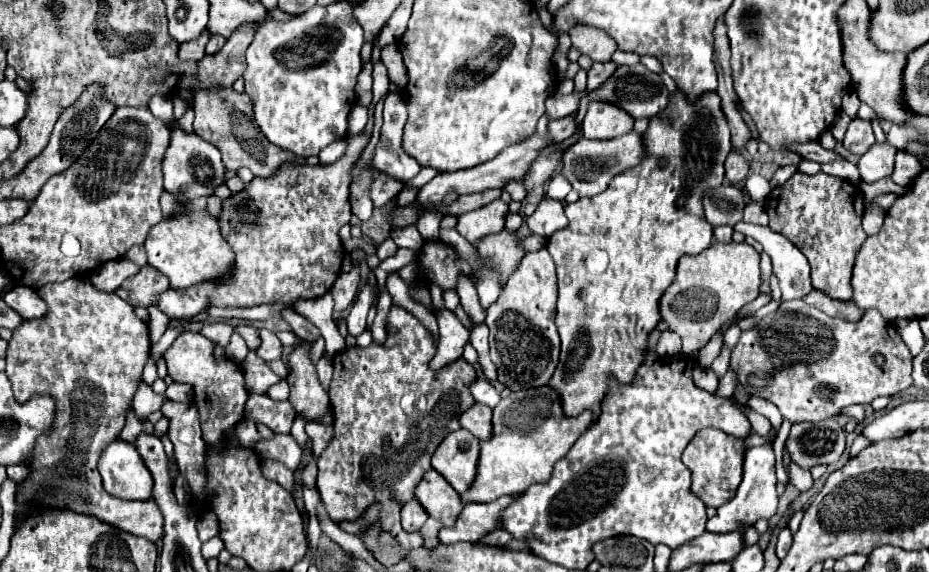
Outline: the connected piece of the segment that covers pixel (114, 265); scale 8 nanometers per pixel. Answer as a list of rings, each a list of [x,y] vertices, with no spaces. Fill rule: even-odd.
[[[114,259],[110,263],[104,263],[94,275],[90,277],[94,281],[94,287],[100,287],[102,291],[116,291],[130,275],[136,275],[140,267],[132,263],[130,259]]]

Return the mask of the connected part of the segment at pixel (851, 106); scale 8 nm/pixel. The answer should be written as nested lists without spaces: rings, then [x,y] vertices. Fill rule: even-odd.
[[[854,90],[851,91],[850,94],[846,94],[843,97],[841,106],[842,111],[844,111],[851,119],[854,119],[859,109],[859,101],[856,92]]]

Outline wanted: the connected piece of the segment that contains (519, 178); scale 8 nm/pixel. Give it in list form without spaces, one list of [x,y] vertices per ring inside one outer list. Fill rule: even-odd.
[[[542,115],[538,125],[536,125],[536,131],[534,135],[530,135],[528,139],[516,143],[516,145],[510,145],[506,147],[502,153],[498,153],[492,161],[486,161],[478,167],[472,167],[472,169],[466,169],[466,171],[454,171],[454,173],[438,173],[430,183],[426,183],[420,193],[418,193],[418,201],[420,203],[440,203],[444,199],[446,193],[450,191],[456,191],[458,195],[468,195],[468,193],[482,193],[486,189],[504,189],[506,183],[510,181],[516,181],[516,183],[524,183],[524,177],[526,173],[530,171],[532,163],[536,161],[536,157],[540,155],[540,151],[544,147],[548,147],[552,143],[552,137],[548,133],[548,115]]]

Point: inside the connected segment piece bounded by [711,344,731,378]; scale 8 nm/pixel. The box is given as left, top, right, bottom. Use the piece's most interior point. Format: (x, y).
(720, 367)

